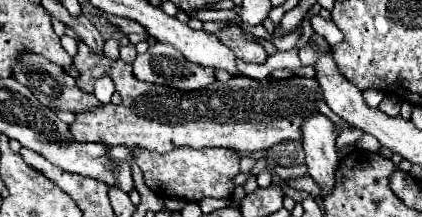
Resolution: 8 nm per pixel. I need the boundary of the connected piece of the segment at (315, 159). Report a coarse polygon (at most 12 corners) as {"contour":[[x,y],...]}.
{"contour":[[306,115],[302,149],[322,197],[334,189],[338,167],[334,123]]}

